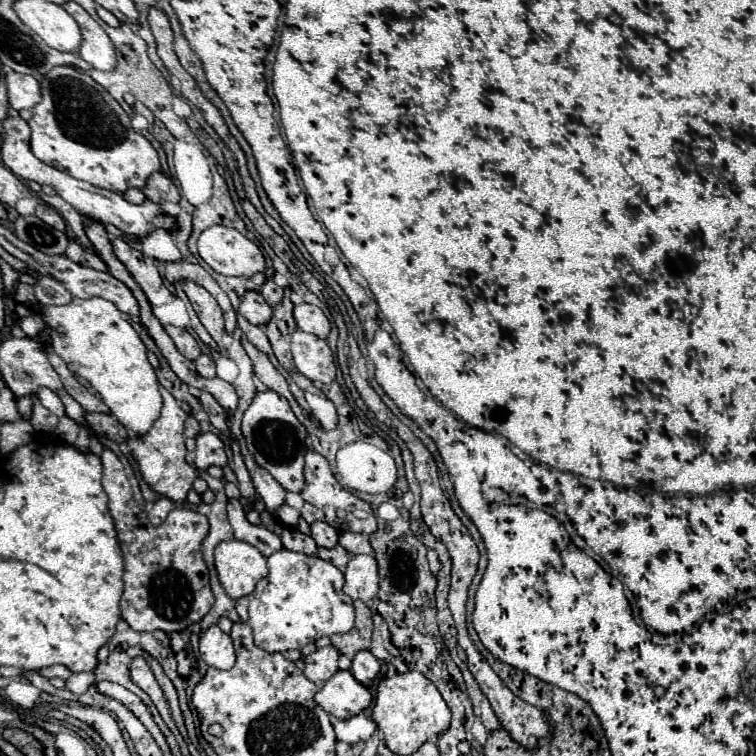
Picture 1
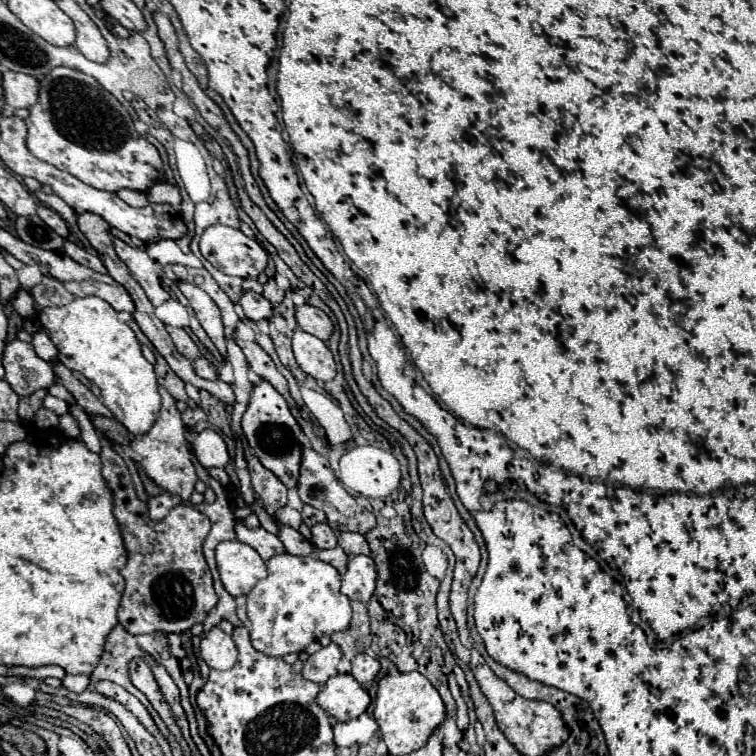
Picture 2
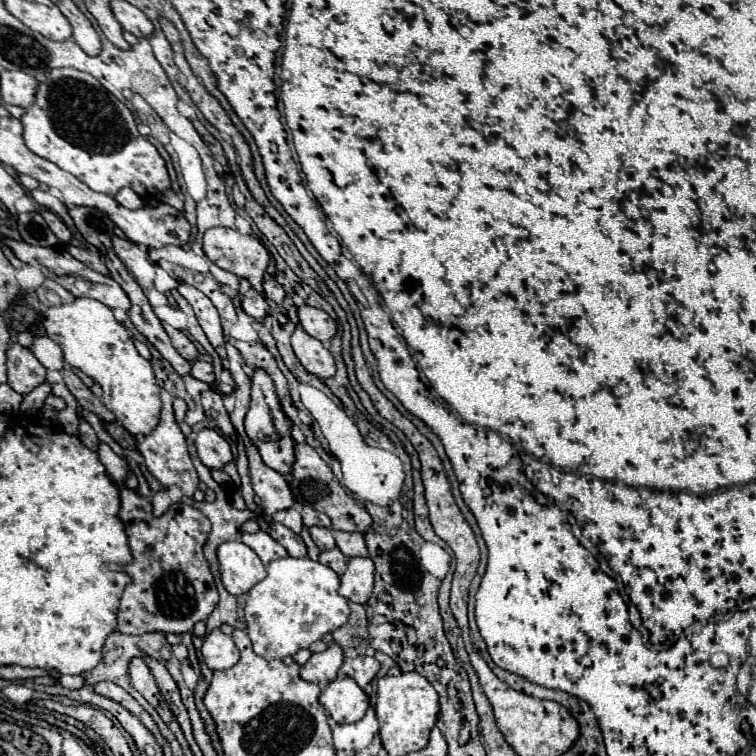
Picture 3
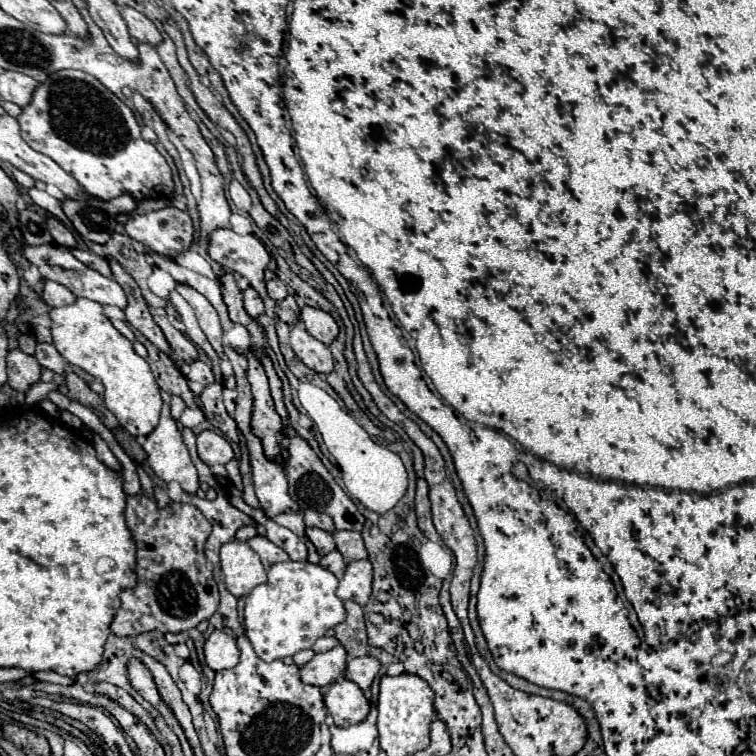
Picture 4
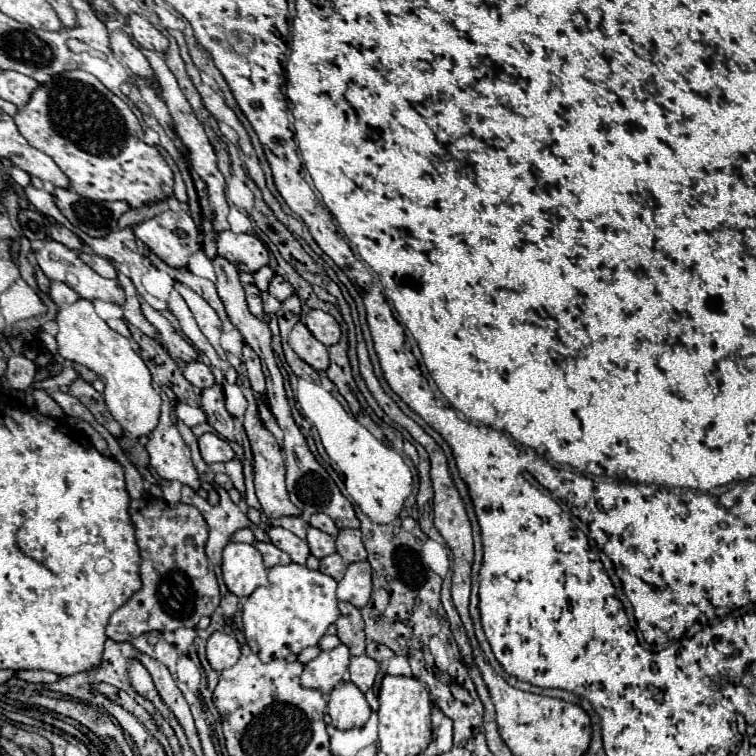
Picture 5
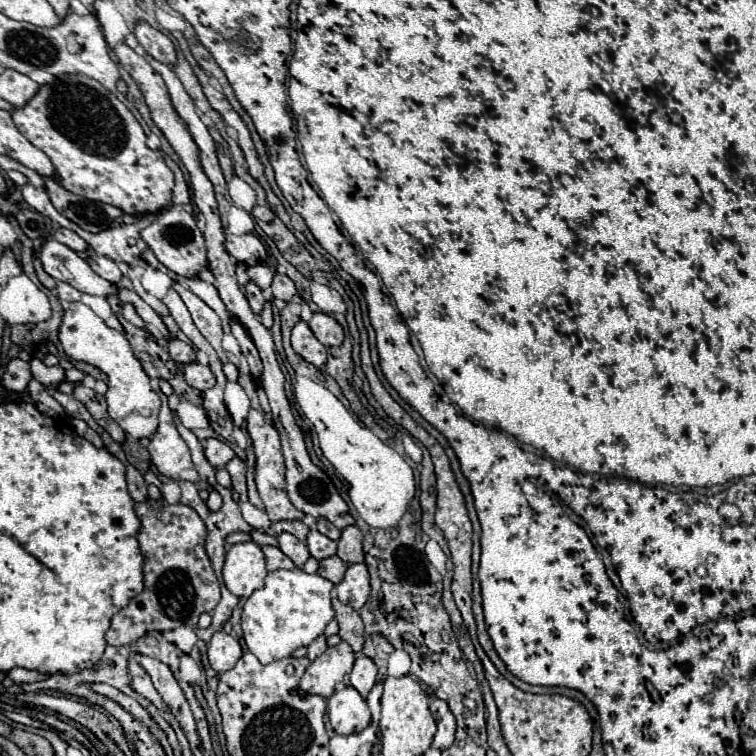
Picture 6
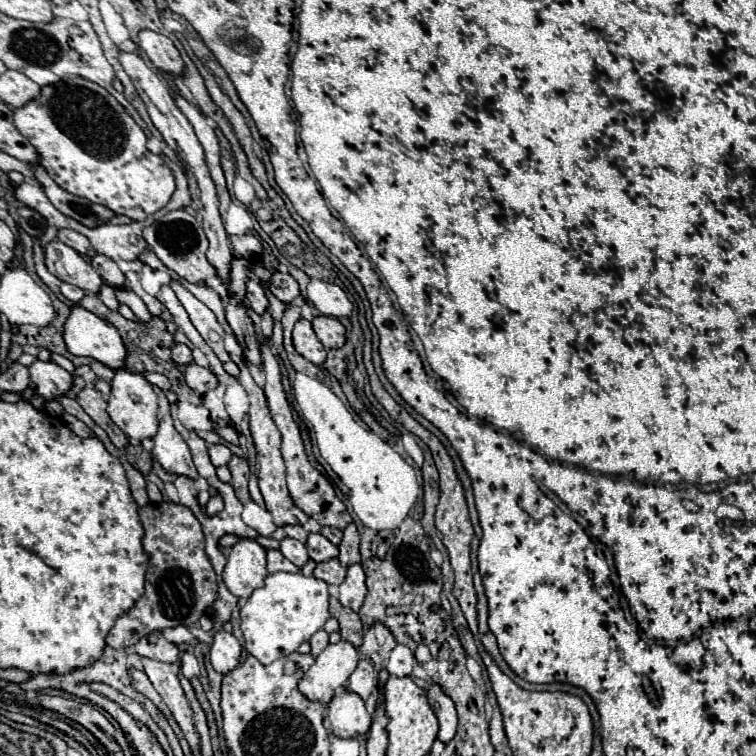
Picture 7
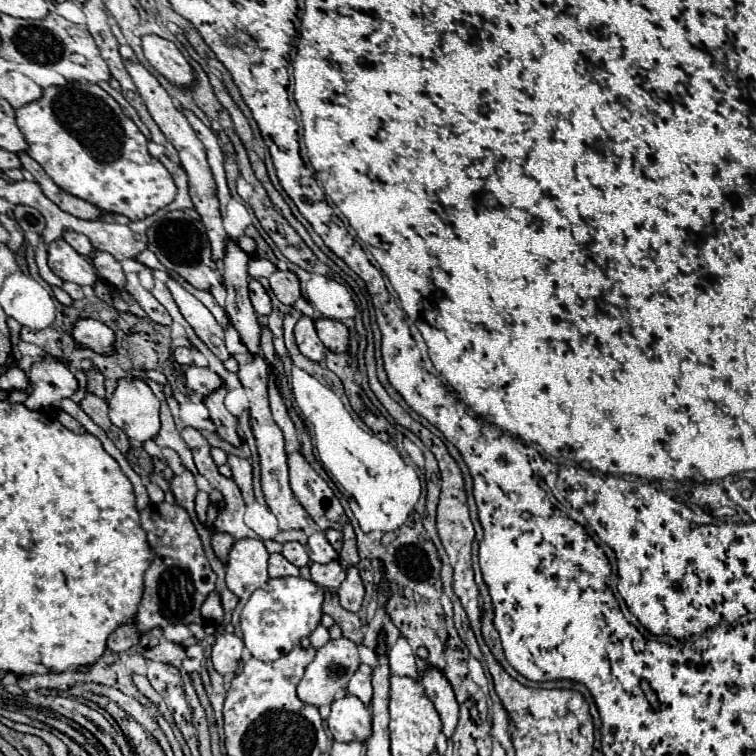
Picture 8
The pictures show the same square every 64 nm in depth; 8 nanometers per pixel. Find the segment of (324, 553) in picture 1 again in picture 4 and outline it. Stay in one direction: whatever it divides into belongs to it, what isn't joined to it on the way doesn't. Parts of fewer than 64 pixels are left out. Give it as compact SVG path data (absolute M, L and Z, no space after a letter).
M332 550L328 554L324 554L320 558L320 564L326 568L326 570L332 570L332 574L336 574L336 578L342 578L344 572L346 572L346 560L342 558L342 554L338 550Z

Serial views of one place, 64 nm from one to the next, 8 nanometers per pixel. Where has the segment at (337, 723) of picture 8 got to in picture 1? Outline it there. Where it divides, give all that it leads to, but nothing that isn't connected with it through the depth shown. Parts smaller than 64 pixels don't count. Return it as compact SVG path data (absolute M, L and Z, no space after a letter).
M338 670L332 678L328 678L314 700L332 716L336 718L350 718L364 712L370 702L372 694L364 684L360 684L350 670Z

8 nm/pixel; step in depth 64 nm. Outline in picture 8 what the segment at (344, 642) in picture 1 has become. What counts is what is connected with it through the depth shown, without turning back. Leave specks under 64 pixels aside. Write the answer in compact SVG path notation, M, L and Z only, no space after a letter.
M326 592L326 600L324 600L324 614L330 614L336 624L342 628L342 636L352 640L354 644L362 644L362 624L360 624L360 618L354 614L354 612L348 612L344 610L340 604L338 604L338 596L336 594L330 594Z

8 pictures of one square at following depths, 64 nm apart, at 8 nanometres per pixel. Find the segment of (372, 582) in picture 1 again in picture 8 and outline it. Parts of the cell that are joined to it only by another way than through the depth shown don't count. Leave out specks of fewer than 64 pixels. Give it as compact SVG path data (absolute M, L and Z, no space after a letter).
M356 566L348 568L346 580L338 588L338 598L346 610L352 610L352 612L360 610L362 598L364 598L364 584L362 584L362 578Z

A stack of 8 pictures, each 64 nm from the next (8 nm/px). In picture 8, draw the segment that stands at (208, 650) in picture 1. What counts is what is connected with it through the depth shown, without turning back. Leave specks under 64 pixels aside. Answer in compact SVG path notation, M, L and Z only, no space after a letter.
M218 634L212 644L212 664L220 674L234 674L240 664L244 642L234 634Z

